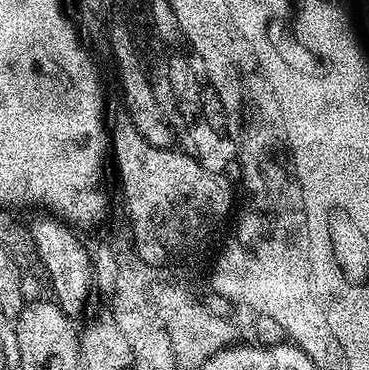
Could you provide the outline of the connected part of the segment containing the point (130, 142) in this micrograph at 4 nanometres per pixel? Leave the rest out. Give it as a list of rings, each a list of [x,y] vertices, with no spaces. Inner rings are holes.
[[[119,118],[118,127],[115,129],[115,144],[117,146],[118,153],[115,157],[122,164],[122,177],[118,180],[120,186],[120,201],[124,206],[126,204],[126,213],[130,216],[130,223],[128,223],[130,229],[135,229],[143,238],[155,241],[158,245],[163,245],[166,251],[190,251],[193,250],[193,245],[202,245],[218,228],[222,225],[222,220],[230,213],[230,204],[234,201],[234,189],[230,186],[230,181],[226,173],[210,173],[208,172],[201,163],[199,163],[196,157],[191,157],[189,153],[185,151],[179,151],[179,153],[170,153],[174,151],[164,151],[163,146],[156,145],[153,149],[150,149],[150,144],[146,145],[146,141],[142,141],[141,137],[134,134],[132,128],[130,128],[130,122],[126,121],[126,118]]]

